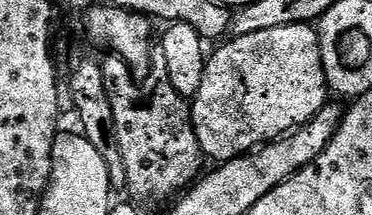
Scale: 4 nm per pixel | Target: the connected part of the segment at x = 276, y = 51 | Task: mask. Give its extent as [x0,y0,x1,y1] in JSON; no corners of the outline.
[192,23,328,160]

